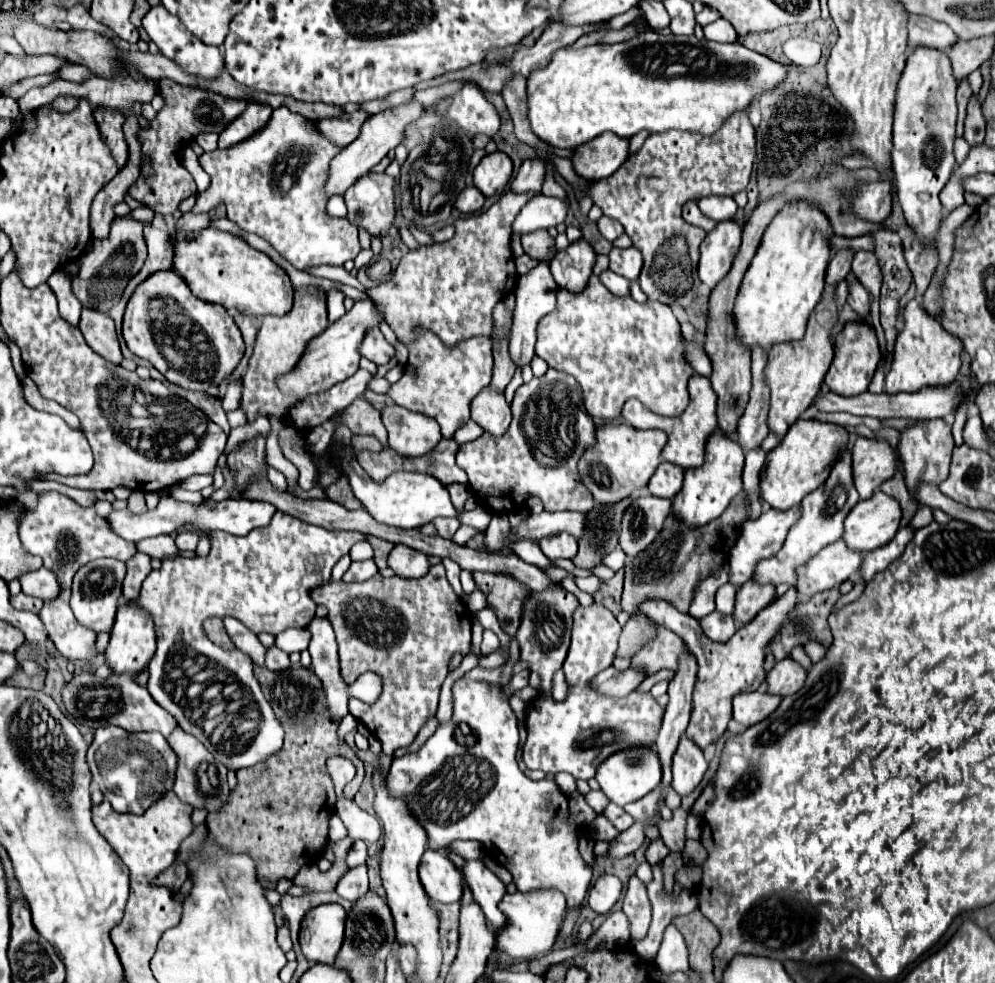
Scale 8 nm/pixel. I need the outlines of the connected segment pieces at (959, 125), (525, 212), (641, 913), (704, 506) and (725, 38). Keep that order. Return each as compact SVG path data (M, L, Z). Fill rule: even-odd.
M962 81L957 87L956 101L958 106L958 115L956 123L956 136L963 136L964 133L964 121L966 117L966 105L972 97L972 91L970 91L970 85L966 81Z
M534 195L526 207L518 213L518 217L512 223L512 233L516 235L526 235L538 229L550 229L556 227L558 223L564 221L568 211L568 203L556 197L546 197L546 195Z
M634 875L628 881L628 891L624 895L622 911L630 919L630 933L632 933L632 943L638 943L646 937L648 925L650 925L650 901L646 895L644 883Z
M714 431L706 443L706 459L704 465L696 469L686 469L686 479L682 491L674 497L672 517L686 525L688 529L698 529L718 515L730 505L730 501L742 493L742 469L744 469L744 451L738 447L736 437L726 439L720 431Z
M718 19L714 23L710 23L703 27L704 37L708 41L720 43L734 43L736 41L736 31L734 27L726 21L726 19Z

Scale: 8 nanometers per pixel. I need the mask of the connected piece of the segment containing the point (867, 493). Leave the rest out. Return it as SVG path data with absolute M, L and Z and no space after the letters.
M856 439L852 447L852 475L860 499L870 499L874 489L890 479L896 469L898 457L884 439Z

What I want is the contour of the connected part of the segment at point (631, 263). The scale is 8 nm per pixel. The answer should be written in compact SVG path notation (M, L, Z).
M614 247L610 251L608 259L610 259L610 271L614 271L630 281L638 279L640 269L642 269L642 255L636 247L628 247L628 249Z

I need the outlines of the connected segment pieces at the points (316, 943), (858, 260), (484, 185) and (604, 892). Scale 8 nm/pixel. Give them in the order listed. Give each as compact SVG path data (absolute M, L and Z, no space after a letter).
M338 903L308 911L300 929L300 947L310 963L334 963L344 941L346 911Z
M858 251L853 258L851 270L868 293L872 293L874 297L880 295L882 273L872 251Z
M502 151L482 157L478 167L474 169L474 185L486 197L492 197L494 193L504 191L510 177L512 177L512 161Z
M614 875L599 878L588 893L588 905L596 913L608 913L621 896L622 883Z

